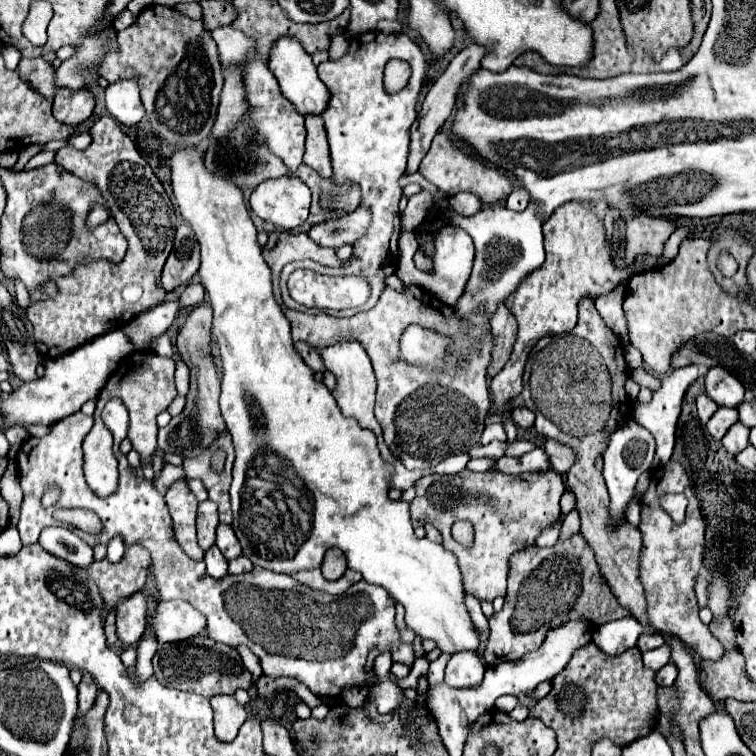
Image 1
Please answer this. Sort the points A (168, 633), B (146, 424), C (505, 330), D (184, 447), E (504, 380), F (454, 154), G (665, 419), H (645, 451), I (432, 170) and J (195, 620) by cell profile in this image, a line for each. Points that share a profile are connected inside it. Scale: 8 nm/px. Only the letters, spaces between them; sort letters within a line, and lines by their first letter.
A J
B
C
D
E
F I
G
H

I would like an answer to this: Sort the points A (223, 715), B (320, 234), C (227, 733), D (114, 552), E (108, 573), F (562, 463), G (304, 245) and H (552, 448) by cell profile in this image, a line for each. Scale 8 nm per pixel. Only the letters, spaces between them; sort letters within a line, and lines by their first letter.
A C
B
D
E
F H
G

